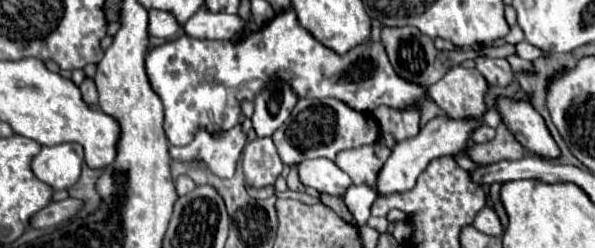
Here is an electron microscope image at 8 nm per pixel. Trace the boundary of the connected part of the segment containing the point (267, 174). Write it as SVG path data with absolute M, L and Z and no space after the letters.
M270 137L266 139L254 139L244 147L242 153L242 167L246 175L246 183L250 187L268 187L274 185L274 181L282 173L282 161L278 157L276 145Z

